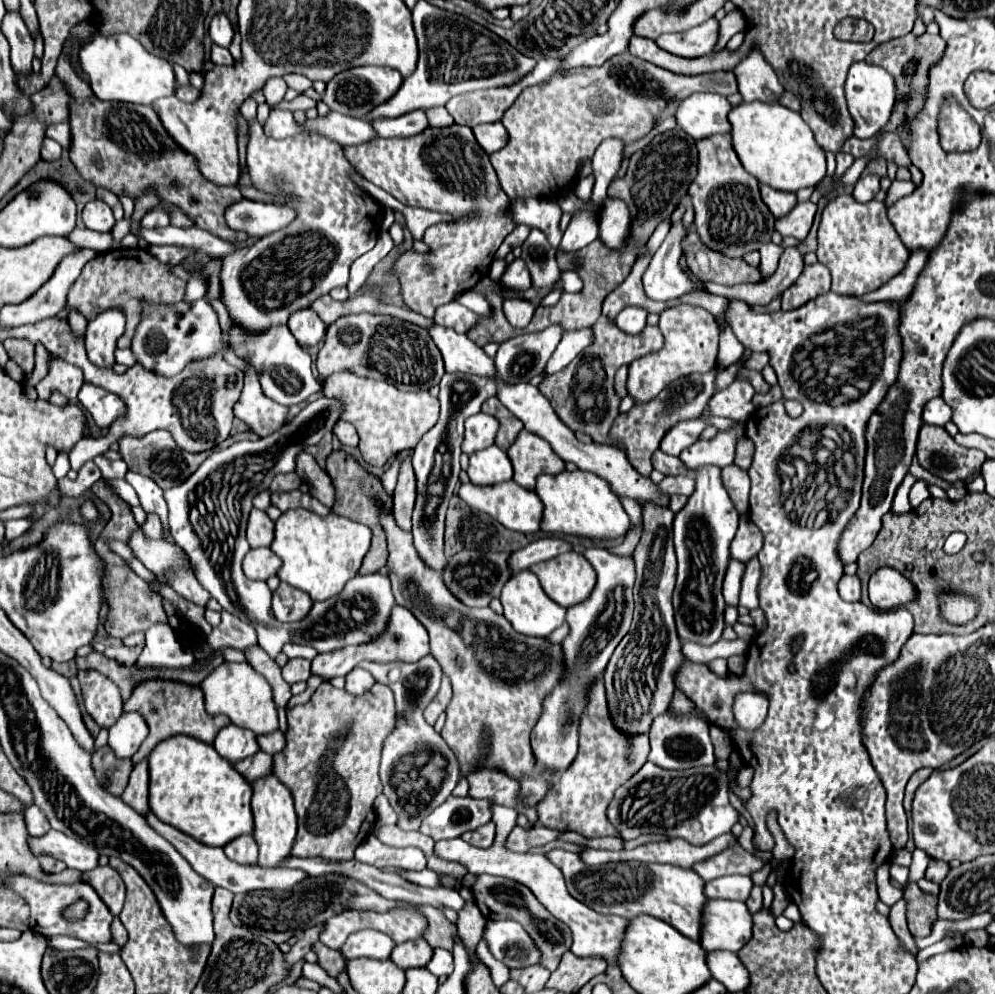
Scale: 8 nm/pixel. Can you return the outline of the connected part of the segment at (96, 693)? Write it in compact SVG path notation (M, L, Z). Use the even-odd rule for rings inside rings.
M79 671L85 711L101 729L109 729L121 717L123 699L119 687L97 671Z

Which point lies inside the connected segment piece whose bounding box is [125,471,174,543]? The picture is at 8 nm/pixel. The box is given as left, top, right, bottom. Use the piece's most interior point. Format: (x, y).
(151, 497)

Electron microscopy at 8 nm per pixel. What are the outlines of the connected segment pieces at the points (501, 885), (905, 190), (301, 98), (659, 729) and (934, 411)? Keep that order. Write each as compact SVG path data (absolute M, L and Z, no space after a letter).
M479 875L477 883L473 885L473 893L475 893L475 903L481 909L485 919L513 919L519 921L527 933L533 937L533 941L537 943L537 947L541 949L541 965L547 967L549 971L555 971L559 967L561 955L565 951L571 949L571 933L567 925L561 925L561 921L557 921L539 901L537 897L531 893L531 889L527 889L525 885L517 883L517 881L509 881L503 877L495 877L495 875Z
M895 179L895 181L893 181L893 185L891 185L891 189L889 189L889 193L887 193L885 203L887 203L887 205L893 205L899 197L909 195L913 189L915 189L913 181L897 181L897 179Z
M297 95L293 101L289 101L289 103L281 101L279 104L271 106L270 109L284 108L289 109L289 111L297 111L297 109L303 109L303 111L307 111L307 109L311 109L311 107L315 107L315 105L317 105L317 101L309 99L307 95Z
M671 711L661 713L661 717L653 719L649 743L651 751L647 759L663 769L691 769L715 763L713 743L709 739L709 723L699 717L673 717Z
M941 397L931 399L923 409L923 421L929 425L945 425L947 421L951 421L951 415L953 413L949 405Z

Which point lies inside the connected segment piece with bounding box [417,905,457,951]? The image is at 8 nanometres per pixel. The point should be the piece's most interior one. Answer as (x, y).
(439, 933)

